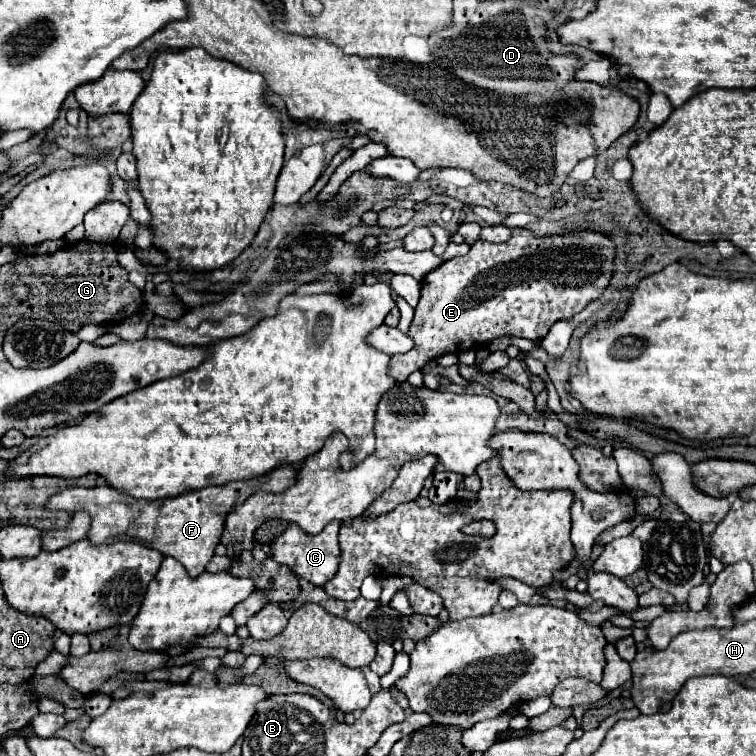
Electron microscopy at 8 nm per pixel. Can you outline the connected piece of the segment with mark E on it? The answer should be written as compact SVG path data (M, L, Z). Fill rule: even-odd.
M515 228L513 236L503 244L477 240L469 254L443 262L423 278L421 300L407 336L415 342L407 354L395 354L389 362L389 376L403 382L429 360L443 354L459 354L477 344L487 346L499 336L519 336L527 340L543 340L557 320L567 320L581 312L589 302L601 296L611 280L615 258L613 242L599 232L575 232L565 236L533 236L531 230Z

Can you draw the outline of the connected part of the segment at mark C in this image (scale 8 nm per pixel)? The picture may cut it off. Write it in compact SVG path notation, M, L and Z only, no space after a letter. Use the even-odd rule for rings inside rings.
M331 522L325 526L325 530L319 536L309 536L301 532L297 524L289 524L289 528L271 544L271 558L279 562L281 566L287 566L297 578L309 580L315 586L323 586L327 580L333 578L339 566L339 544L337 544L337 532L341 522Z

